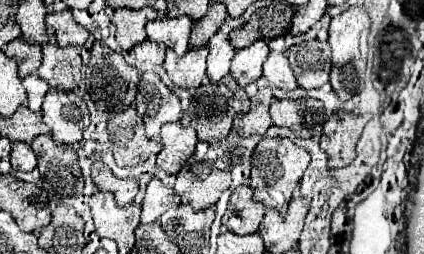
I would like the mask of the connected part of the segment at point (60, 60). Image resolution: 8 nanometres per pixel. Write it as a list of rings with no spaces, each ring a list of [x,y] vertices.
[[[49,44],[43,46],[43,62],[39,66],[39,76],[51,86],[51,88],[61,88],[65,92],[71,92],[79,86],[81,82],[81,56],[77,52],[77,48],[69,46],[67,50],[59,50],[57,44]]]

